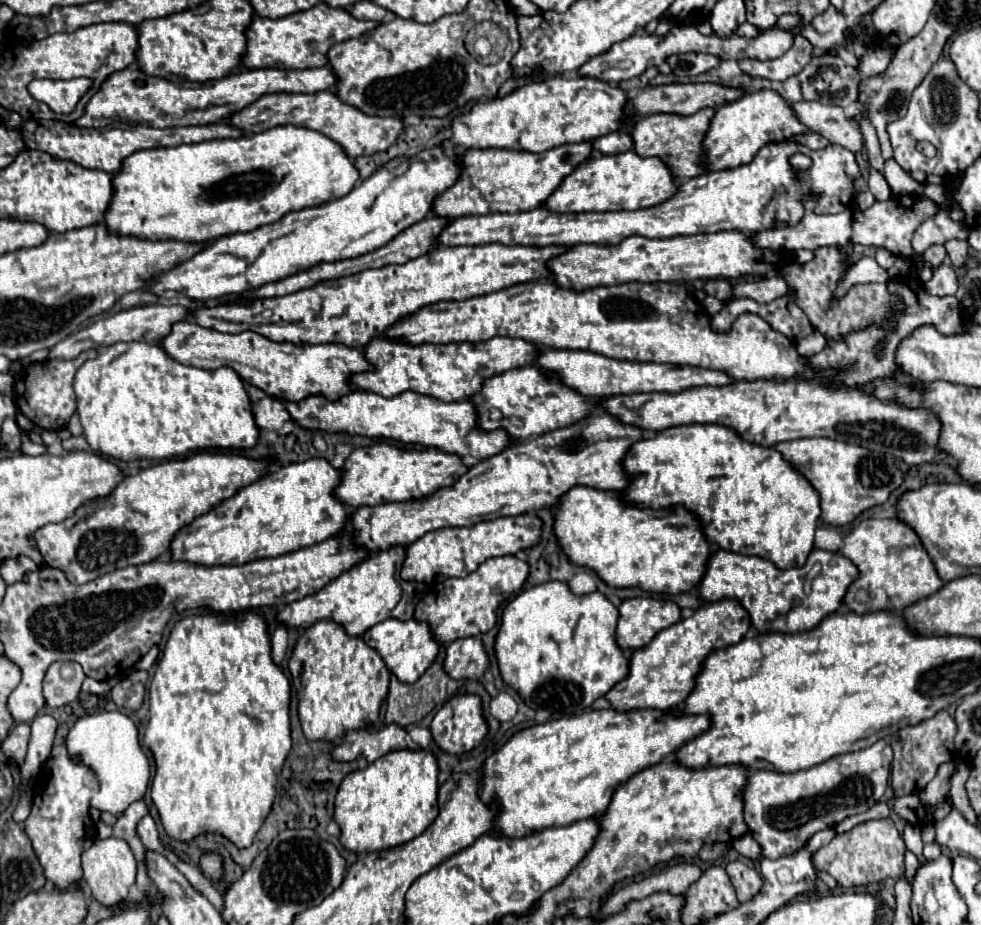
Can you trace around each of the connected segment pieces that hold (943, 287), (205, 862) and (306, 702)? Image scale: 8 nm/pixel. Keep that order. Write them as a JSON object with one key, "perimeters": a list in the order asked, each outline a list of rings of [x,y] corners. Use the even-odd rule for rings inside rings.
{"perimeters":[[[[939,264],[933,270],[933,278],[925,284],[925,288],[929,288],[929,292],[933,292],[935,296],[953,296],[957,292],[957,276],[955,276],[955,268],[947,266],[947,264]]],[[[213,852],[201,856],[201,868],[203,868],[203,874],[207,874],[209,878],[213,878],[213,880],[221,878],[221,872],[223,872],[221,856],[219,854],[213,854]]],[[[321,620],[301,632],[289,658],[291,684],[299,700],[299,722],[307,740],[339,742],[345,732],[373,726],[389,688],[389,670],[381,656],[373,652],[359,636],[347,636],[345,630]]]]}

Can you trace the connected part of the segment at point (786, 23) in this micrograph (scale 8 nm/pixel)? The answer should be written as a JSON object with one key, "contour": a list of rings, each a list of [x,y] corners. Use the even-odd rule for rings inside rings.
{"contour":[[[783,14],[783,16],[779,16],[779,20],[775,22],[773,28],[791,30],[791,28],[797,28],[799,24],[801,24],[801,16],[799,14]]]}

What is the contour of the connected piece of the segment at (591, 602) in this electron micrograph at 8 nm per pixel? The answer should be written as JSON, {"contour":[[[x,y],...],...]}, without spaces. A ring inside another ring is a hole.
{"contour":[[[543,582],[519,592],[503,610],[501,626],[495,636],[495,656],[503,682],[511,686],[521,700],[533,708],[545,708],[555,718],[583,714],[597,698],[601,698],[613,684],[629,672],[629,660],[613,640],[613,624],[617,624],[617,608],[601,594],[587,596],[573,594],[565,582]]]}

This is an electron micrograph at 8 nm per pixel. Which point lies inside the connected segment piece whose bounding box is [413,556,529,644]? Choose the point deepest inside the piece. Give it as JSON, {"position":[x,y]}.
{"position":[461,607]}

